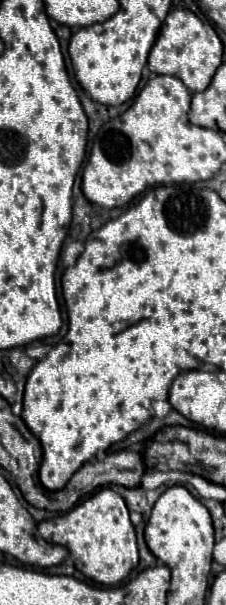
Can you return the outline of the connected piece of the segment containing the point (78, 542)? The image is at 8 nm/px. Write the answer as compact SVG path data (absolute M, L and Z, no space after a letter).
M110 488L98 490L94 496L86 498L70 512L54 518L44 520L37 526L40 536L46 542L56 542L68 548L69 557L74 566L88 576L90 580L114 586L122 582L130 570L138 564L138 546L136 546L136 532L130 522L130 514L126 502L120 494Z

